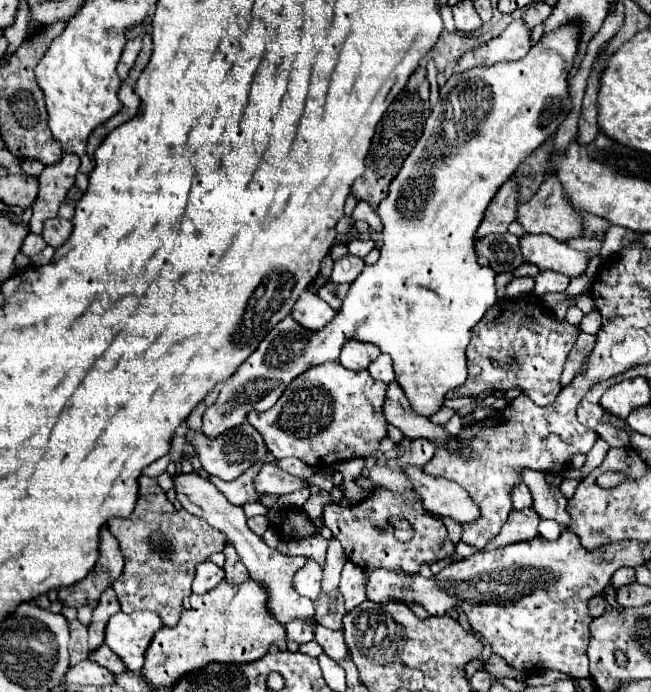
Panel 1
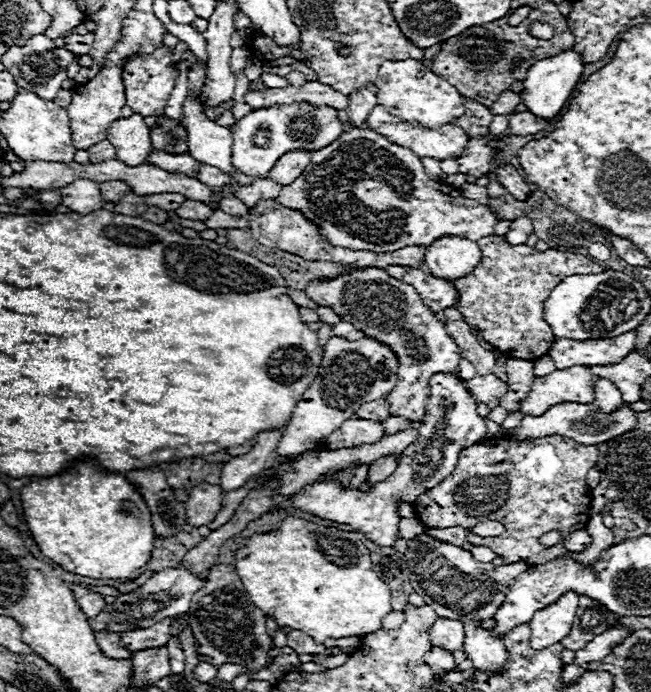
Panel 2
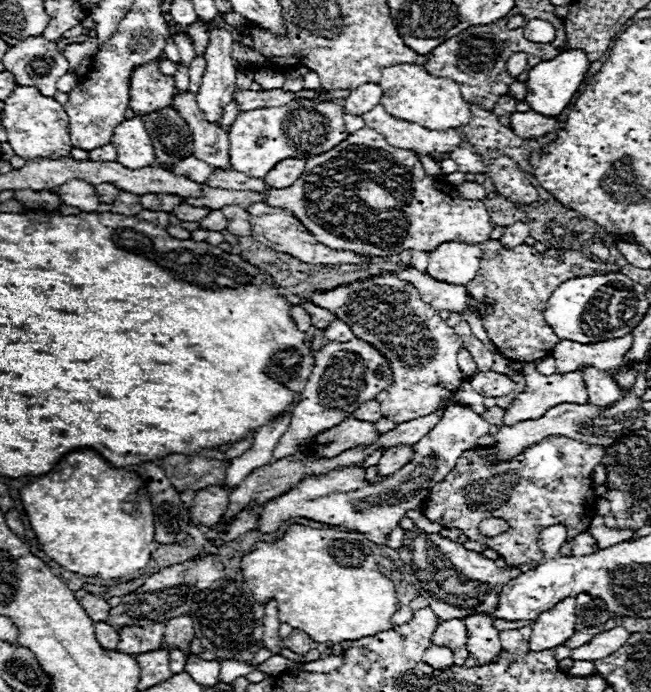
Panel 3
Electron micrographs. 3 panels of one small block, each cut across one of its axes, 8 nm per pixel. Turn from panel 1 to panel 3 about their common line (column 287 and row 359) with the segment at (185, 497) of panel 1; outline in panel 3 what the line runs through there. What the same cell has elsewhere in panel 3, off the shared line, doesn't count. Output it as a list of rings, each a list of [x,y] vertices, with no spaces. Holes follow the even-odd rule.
[[[632,334],[622,338],[596,342],[596,344],[578,344],[570,340],[558,342],[550,356],[556,360],[556,372],[566,374],[580,366],[594,366],[598,370],[614,370],[622,364],[622,358],[632,348]]]

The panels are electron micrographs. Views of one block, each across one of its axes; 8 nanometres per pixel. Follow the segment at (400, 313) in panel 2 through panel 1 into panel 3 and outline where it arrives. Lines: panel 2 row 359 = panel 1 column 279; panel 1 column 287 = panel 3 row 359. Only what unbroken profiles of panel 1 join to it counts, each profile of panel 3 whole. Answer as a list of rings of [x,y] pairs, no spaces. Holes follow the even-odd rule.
[[[376,274],[370,280],[350,282],[326,292],[314,292],[310,300],[316,306],[334,312],[358,338],[374,344],[390,360],[394,382],[376,398],[386,418],[400,424],[428,416],[440,408],[440,400],[446,394],[458,390],[464,382],[456,362],[462,348],[458,336],[438,316],[438,310],[422,302],[412,284],[392,274]]]

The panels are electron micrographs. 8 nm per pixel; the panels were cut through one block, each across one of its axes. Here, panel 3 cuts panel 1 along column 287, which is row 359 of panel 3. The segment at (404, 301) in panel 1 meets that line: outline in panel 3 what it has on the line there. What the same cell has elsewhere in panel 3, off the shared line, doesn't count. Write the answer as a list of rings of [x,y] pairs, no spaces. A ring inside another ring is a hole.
[[[354,338],[350,342],[328,342],[316,352],[316,364],[302,392],[298,406],[292,410],[290,426],[274,448],[274,458],[286,458],[298,452],[306,452],[310,442],[322,432],[344,422],[362,402],[374,400],[392,382],[392,368],[386,358],[370,342]]]

